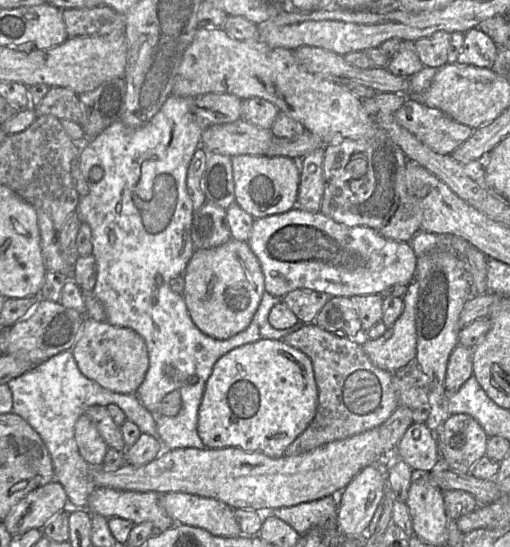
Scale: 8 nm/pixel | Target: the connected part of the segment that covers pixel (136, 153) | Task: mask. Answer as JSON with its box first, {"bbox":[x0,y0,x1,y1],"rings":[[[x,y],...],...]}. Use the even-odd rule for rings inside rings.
{"bbox":[76,94,303,450],"rings":[[[171,94],[167,98],[166,102],[164,103],[160,111],[145,126],[140,128],[130,128],[126,126],[124,123],[122,123],[120,120],[118,120],[112,123],[109,127],[107,127],[96,138],[92,140],[87,140],[85,143],[77,143],[80,146],[79,166],[81,174],[88,185],[89,193],[85,197],[80,198],[76,213],[79,214],[82,222],[86,222],[91,229],[92,255],[94,256],[96,262],[96,283],[92,294],[94,294],[94,296],[102,303],[106,314],[106,321],[108,323],[114,326],[128,328],[135,331],[143,338],[146,344],[149,355],[149,366],[143,382],[136,391],[136,395],[140,400],[140,402],[143,404],[143,406],[149,412],[157,414],[156,425],[159,434],[159,440],[161,441],[164,449],[168,450],[183,449],[183,448],[196,448],[202,450],[207,448],[198,435],[197,431],[198,414],[206,382],[209,379],[213,367],[218,359],[220,359],[222,356],[224,356],[231,350],[249,343],[254,343],[263,339],[284,340],[288,335],[298,330],[303,325],[301,322],[298,322],[298,324],[295,325],[294,327],[284,330],[278,330],[273,328],[269,323],[269,314],[271,309],[282,301],[280,298],[274,297],[271,294],[265,292],[263,294],[258,310],[255,313],[253,320],[247,329],[226,340],[214,339],[206,335],[195,325],[188,312],[183,296],[181,294],[176,294],[175,292],[173,292],[169,286],[169,283],[173,278],[183,276],[183,273],[188,265],[188,262],[190,261],[193,253],[195,252],[195,248],[193,246],[193,242],[191,239],[191,227],[192,227],[194,209],[193,209],[192,199],[189,197],[187,192],[186,181],[187,181],[187,172],[191,159],[195,151],[201,146],[203,126],[205,126],[205,124],[202,123],[195,115],[194,101],[195,98],[192,97],[181,97]],[[94,166],[99,166],[104,170],[104,176],[99,182],[93,182],[90,179],[90,171]],[[168,365],[171,365],[174,368],[173,373],[169,374],[169,376],[165,373],[165,367]],[[173,391],[179,391],[181,395],[182,407],[179,413],[174,417],[169,417],[159,414],[161,401],[167,394]]]}

